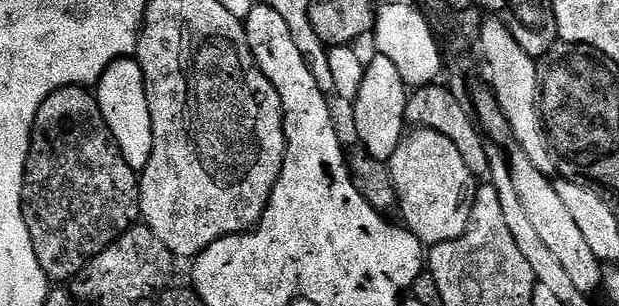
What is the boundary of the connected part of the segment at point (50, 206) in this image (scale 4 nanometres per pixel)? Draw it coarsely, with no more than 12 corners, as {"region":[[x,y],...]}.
{"region":[[95,92],[38,107],[24,222],[49,282],[140,220]]}

